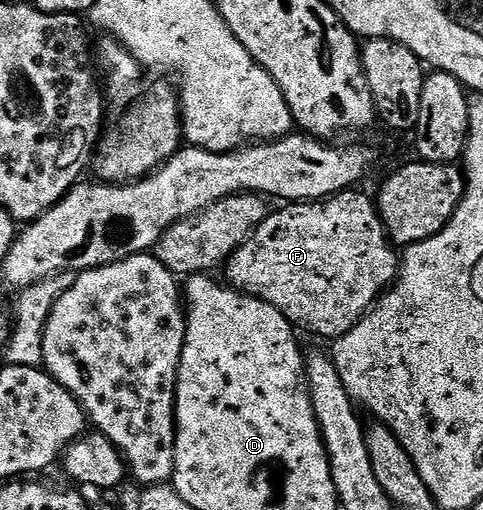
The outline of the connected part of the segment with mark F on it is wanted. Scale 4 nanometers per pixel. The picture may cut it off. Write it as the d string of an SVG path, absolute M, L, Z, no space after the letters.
M350 189L341 191L338 195L330 195L328 199L320 201L293 201L282 207L285 207L282 211L274 210L266 215L265 220L253 230L253 234L249 236L248 241L242 247L234 249L233 254L229 256L223 267L223 270L225 270L224 282L232 287L234 291L242 291L245 295L267 301L267 305L275 305L275 309L279 309L279 313L283 313L283 317L287 317L294 328L301 329L301 327L306 327L307 330L314 331L315 334L329 339L328 341L341 339L366 315L369 308L377 302L379 292L388 288L396 280L399 270L398 252L393 252L395 250L394 244L391 242L389 234L385 231L381 215L377 211L376 202L370 196L368 199L367 196L360 195L357 189Z

